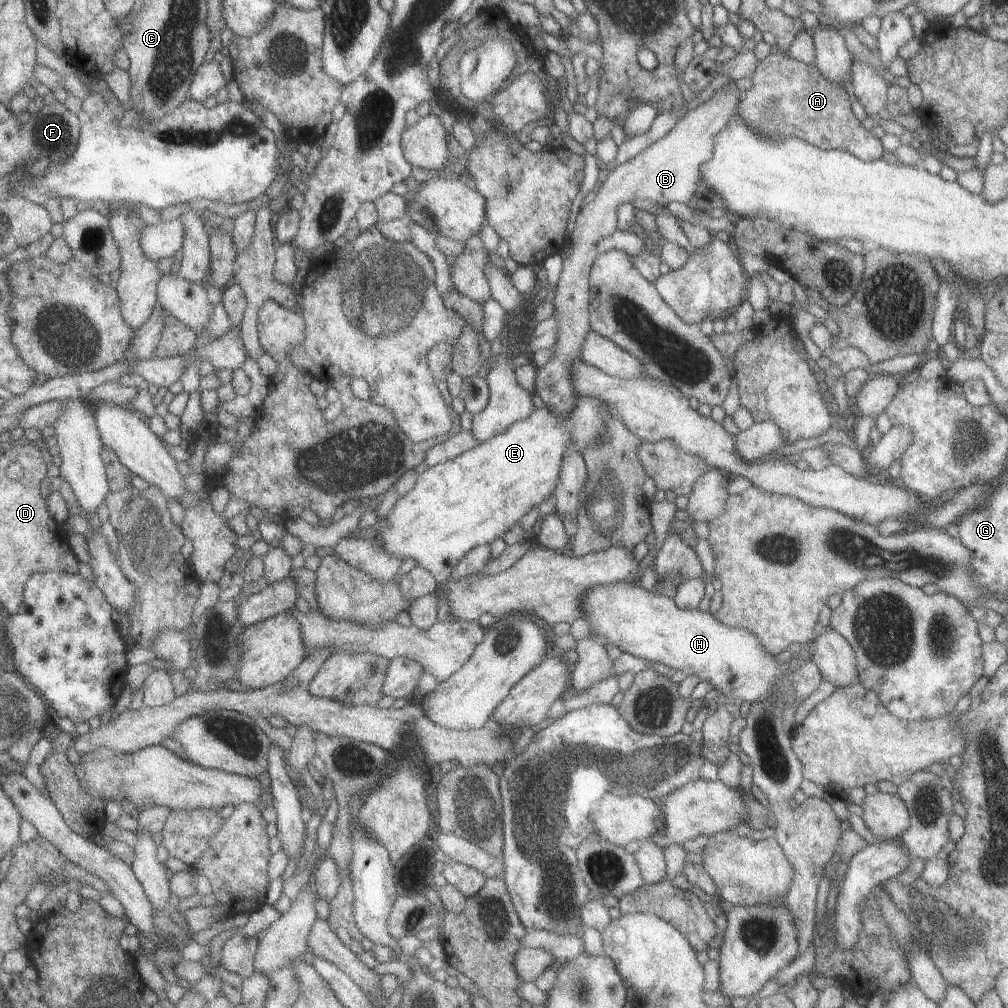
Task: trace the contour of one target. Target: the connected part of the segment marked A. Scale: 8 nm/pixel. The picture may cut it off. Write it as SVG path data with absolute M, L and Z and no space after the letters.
M778 51L776 54L770 53L759 61L751 74L751 80L752 87L743 92L736 112L749 127L754 128L754 124L762 120L762 116L772 114L772 126L780 124L780 130L786 134L786 137L796 137L823 149L840 149L863 161L882 158L885 151L882 142L861 125L860 120L852 111L846 89L839 82L829 81L815 64L809 65L794 60L788 54L783 55Z

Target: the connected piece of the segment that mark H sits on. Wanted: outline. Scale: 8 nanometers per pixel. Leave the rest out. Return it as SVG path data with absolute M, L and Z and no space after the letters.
M639 581L590 587L581 596L580 617L590 625L592 638L604 646L612 644L623 653L665 664L686 675L699 676L701 681L710 681L720 694L726 694L726 702L751 704L756 699L769 697L771 688L778 687L785 692L786 709L794 700L800 700L801 704L823 681L813 661L804 663L794 672L786 669L784 680L784 664L778 664L775 656L766 652L755 634L728 627L709 611L678 608L673 598L643 589Z

